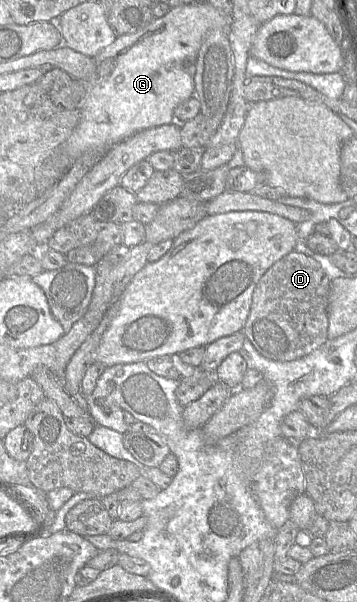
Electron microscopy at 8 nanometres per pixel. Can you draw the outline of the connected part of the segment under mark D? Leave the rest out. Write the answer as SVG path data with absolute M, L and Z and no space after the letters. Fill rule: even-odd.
M293 250L275 262L257 283L242 330L244 336L260 355L273 361L292 361L313 352L328 339L330 284L331 279L316 260Z

